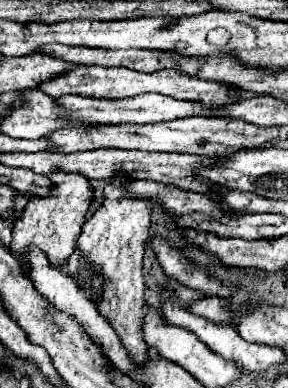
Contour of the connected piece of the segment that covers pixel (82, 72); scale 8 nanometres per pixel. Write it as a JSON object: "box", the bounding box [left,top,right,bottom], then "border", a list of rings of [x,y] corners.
{"box":[40,65,238,107],"border":[[[76,65],[70,73],[60,75],[52,81],[46,81],[40,85],[40,89],[52,97],[62,97],[62,95],[88,95],[88,97],[108,97],[108,99],[124,99],[124,97],[136,97],[142,93],[162,93],[168,97],[176,99],[186,99],[186,101],[198,101],[210,107],[226,105],[226,103],[236,103],[238,99],[228,95],[228,85],[226,83],[212,83],[212,81],[202,81],[184,73],[178,73],[174,69],[164,69],[156,73],[140,73],[132,71],[126,67],[100,67],[100,65]]]}

